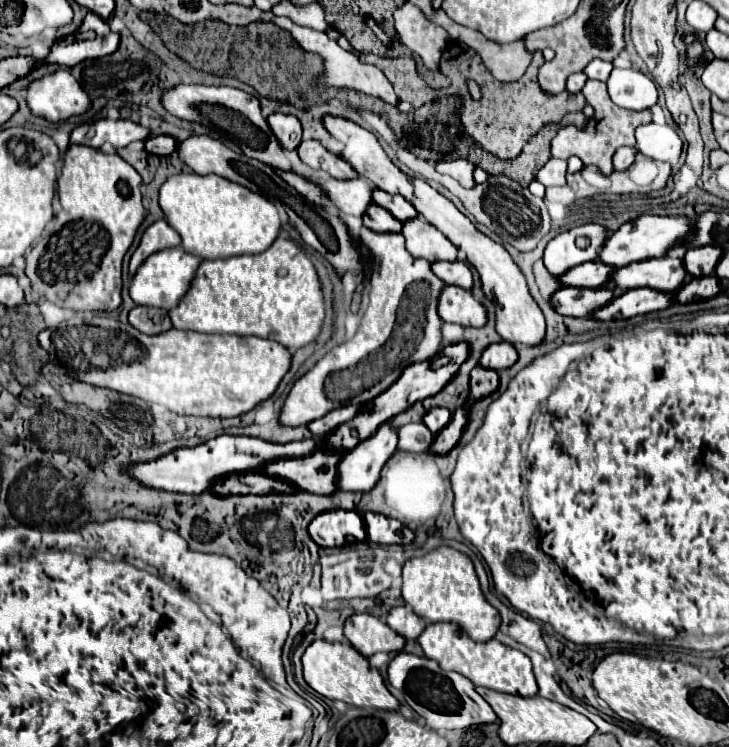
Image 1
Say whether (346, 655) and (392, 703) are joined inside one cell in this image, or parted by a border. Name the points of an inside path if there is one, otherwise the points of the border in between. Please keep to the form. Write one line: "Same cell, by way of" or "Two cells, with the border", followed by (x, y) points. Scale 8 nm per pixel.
Same cell, by way of (362, 671), (375, 697)

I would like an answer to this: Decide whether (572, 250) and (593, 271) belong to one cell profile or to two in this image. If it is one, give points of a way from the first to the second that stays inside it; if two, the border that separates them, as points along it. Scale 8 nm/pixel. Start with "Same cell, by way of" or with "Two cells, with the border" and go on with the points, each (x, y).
Two cells, with the border (559, 277), (568, 272), (568, 270), (571, 270), (573, 267), (580, 266), (580, 264), (585, 264), (586, 262), (591, 261), (599, 261)

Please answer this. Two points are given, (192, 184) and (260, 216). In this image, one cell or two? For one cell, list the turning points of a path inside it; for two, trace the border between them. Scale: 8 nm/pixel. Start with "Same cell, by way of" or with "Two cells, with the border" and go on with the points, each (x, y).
Same cell, by way of (222, 207)

